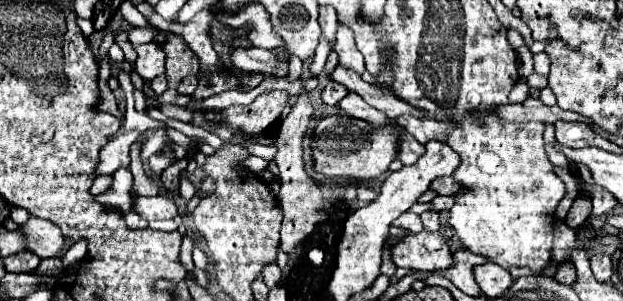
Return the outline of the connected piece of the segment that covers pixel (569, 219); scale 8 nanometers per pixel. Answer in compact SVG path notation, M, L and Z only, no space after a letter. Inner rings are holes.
M580 195L580 197L574 201L574 205L572 205L570 213L566 215L564 223L566 223L568 227L572 227L572 229L578 229L578 227L580 227L580 225L582 225L582 223L588 219L590 211L592 211L590 199L588 199L586 195Z

